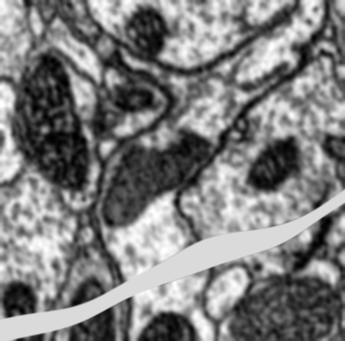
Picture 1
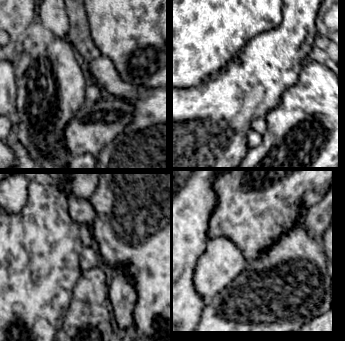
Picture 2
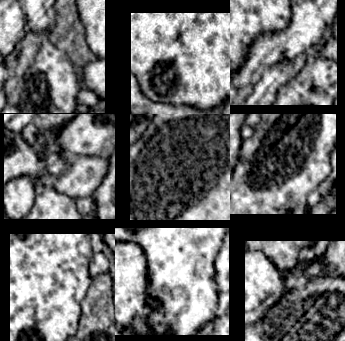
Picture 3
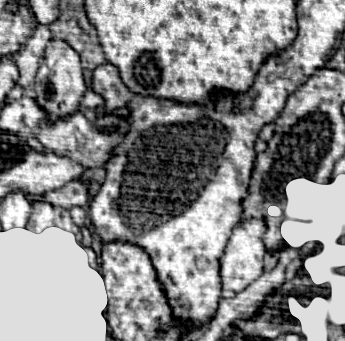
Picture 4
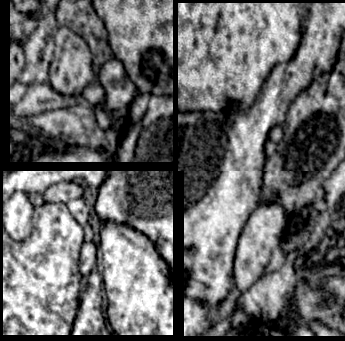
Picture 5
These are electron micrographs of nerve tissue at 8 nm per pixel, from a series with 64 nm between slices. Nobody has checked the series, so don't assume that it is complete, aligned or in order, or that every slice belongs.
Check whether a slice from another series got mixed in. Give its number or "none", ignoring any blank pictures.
none

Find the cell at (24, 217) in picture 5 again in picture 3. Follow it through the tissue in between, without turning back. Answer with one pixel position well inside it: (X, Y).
(19, 196)

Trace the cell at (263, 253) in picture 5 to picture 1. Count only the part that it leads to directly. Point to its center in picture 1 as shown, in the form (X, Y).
(227, 289)

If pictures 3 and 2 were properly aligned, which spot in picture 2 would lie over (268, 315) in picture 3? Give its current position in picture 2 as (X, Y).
(240, 292)

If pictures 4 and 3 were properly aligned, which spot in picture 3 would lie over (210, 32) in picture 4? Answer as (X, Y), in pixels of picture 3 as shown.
(226, 44)

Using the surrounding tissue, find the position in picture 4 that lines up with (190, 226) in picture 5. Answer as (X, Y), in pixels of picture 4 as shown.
(179, 231)

